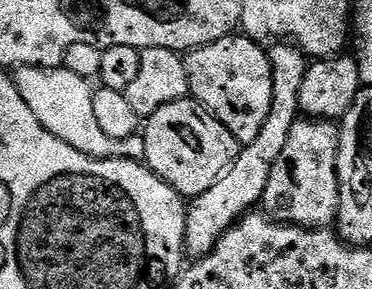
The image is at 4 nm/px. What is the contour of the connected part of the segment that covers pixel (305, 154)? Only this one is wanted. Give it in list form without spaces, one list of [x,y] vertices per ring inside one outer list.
[[[297,117],[290,137],[270,168],[270,180],[262,199],[263,213],[286,226],[328,228],[335,223],[340,189],[338,188],[338,144],[340,127],[335,121]]]

